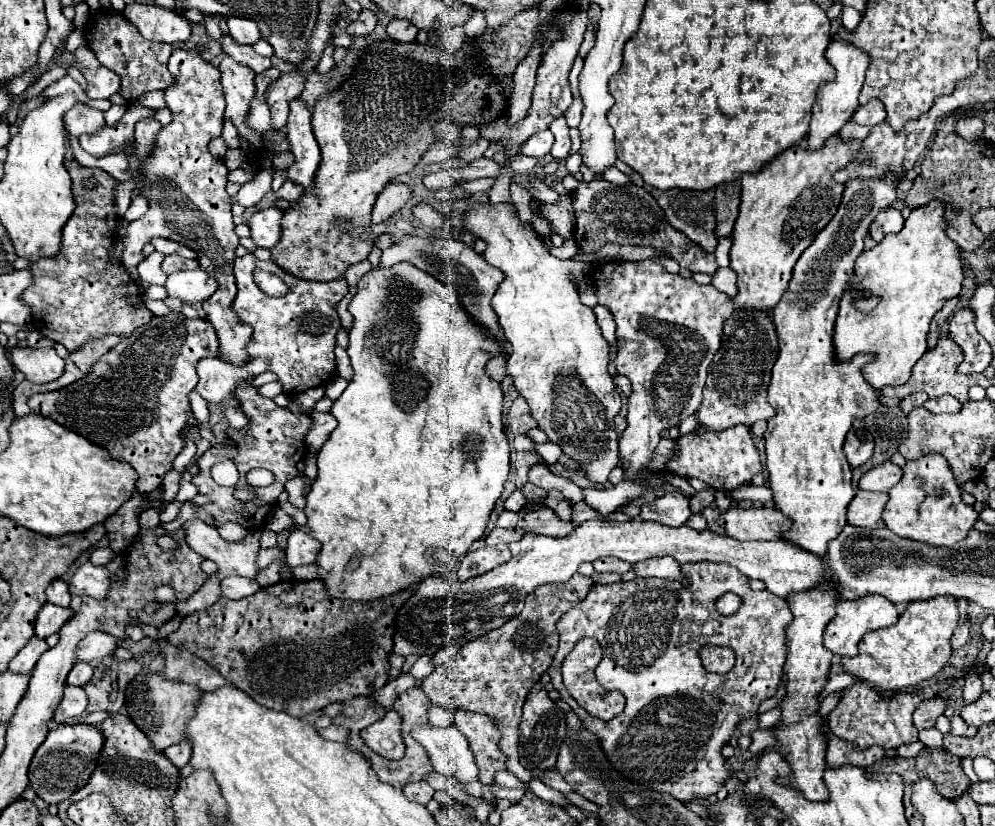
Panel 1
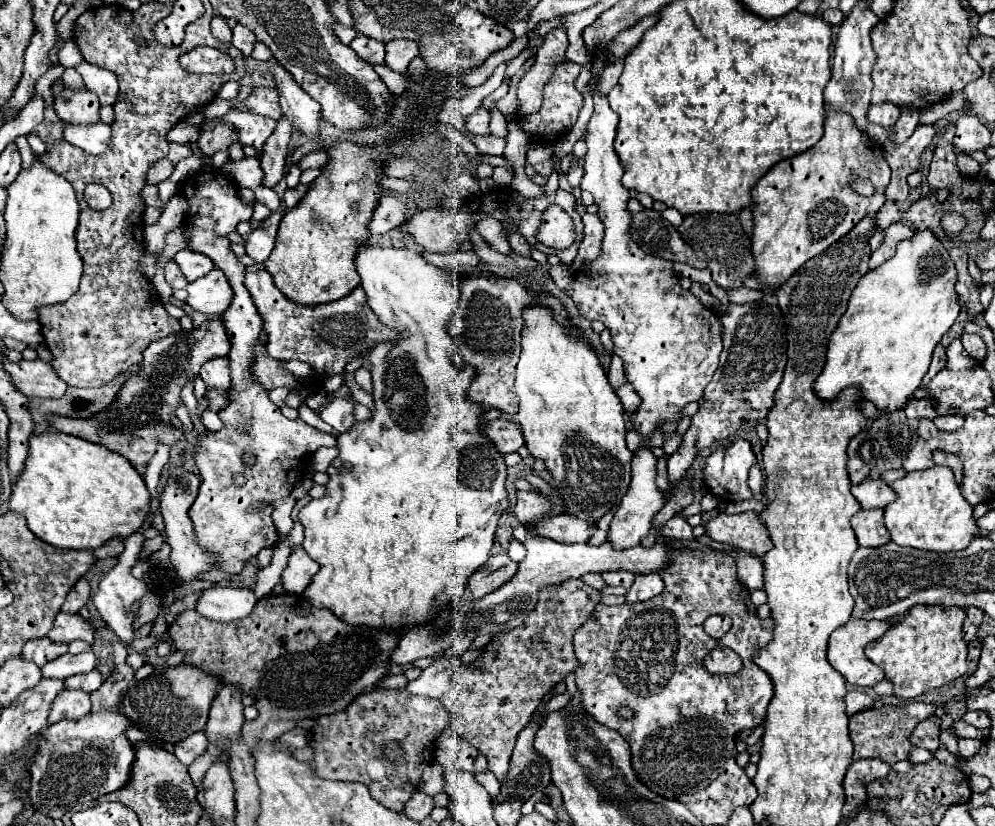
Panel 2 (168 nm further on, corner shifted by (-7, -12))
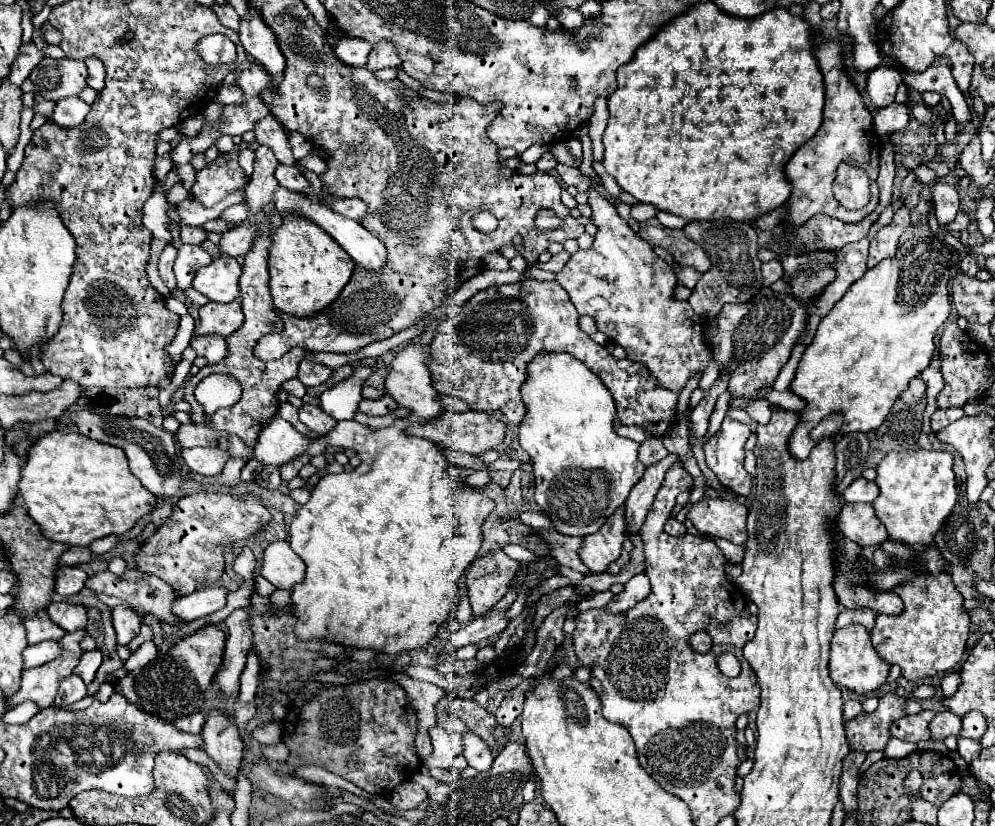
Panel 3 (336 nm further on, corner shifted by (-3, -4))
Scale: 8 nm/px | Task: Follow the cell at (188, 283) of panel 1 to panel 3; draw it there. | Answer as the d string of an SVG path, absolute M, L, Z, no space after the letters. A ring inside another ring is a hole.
M217 258L213 260L209 266L197 270L195 278L193 278L193 288L197 292L201 292L205 298L209 298L211 302L231 302L239 296L239 280L241 276L241 264L235 260L235 258Z

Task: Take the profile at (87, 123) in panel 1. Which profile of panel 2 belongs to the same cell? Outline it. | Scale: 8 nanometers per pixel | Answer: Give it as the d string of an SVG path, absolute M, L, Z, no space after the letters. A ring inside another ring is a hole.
M63 86L59 96L53 100L53 108L63 122L69 124L93 124L99 122L99 100L87 88L71 90Z

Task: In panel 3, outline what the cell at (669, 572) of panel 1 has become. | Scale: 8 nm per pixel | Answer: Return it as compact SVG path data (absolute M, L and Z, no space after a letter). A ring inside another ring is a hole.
M645 572L633 576L627 584L625 590L617 596L613 596L613 600L607 604L607 608L611 612L625 612L627 608L635 606L637 602L641 602L643 598L647 598L651 592L651 584L649 584L649 576Z

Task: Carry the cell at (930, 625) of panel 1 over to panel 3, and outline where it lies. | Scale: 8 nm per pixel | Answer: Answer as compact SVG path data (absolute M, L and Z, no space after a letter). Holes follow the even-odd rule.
M921 578L911 580L909 584L901 584L897 588L897 594L901 596L905 608L899 616L877 616L875 628L871 630L871 644L881 660L887 664L901 666L903 678L911 682L919 682L927 676L935 676L939 672L947 672L955 668L965 652L965 644L969 638L969 616L963 608L963 596L955 590L951 578Z

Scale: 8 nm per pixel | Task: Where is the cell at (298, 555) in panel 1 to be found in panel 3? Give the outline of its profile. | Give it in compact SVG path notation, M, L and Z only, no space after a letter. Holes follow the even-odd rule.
M273 542L265 548L261 576L275 588L291 590L305 576L305 562L293 552L287 542Z

